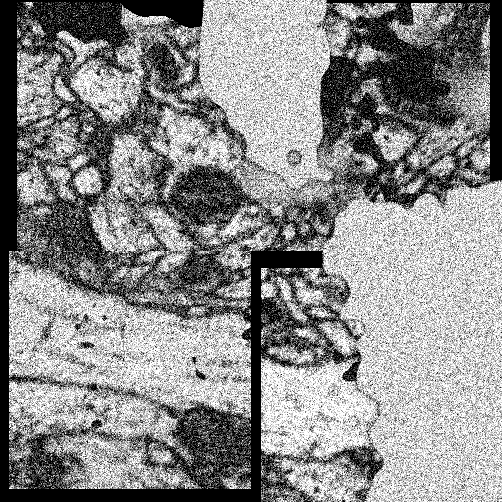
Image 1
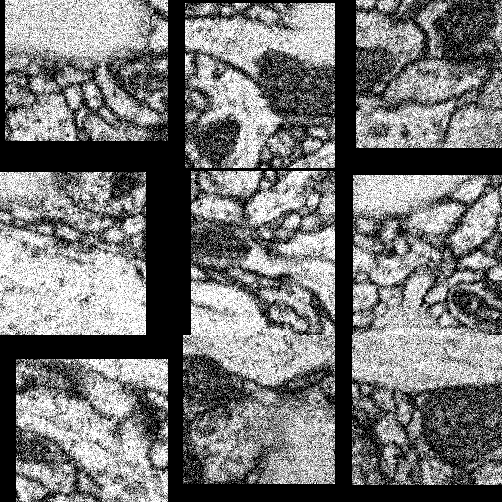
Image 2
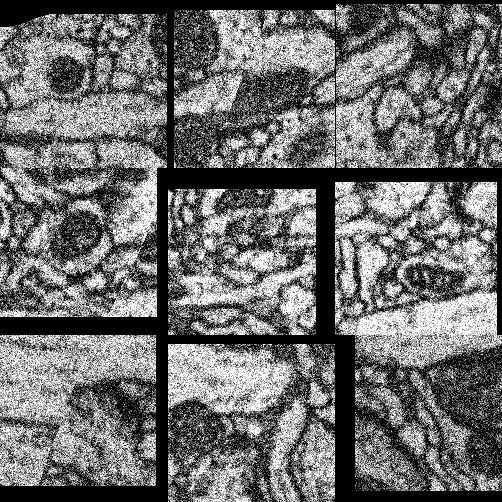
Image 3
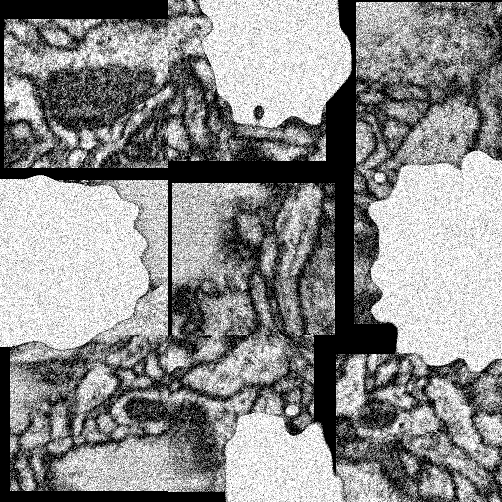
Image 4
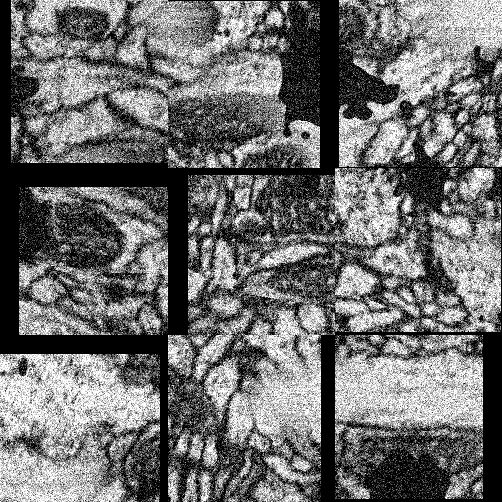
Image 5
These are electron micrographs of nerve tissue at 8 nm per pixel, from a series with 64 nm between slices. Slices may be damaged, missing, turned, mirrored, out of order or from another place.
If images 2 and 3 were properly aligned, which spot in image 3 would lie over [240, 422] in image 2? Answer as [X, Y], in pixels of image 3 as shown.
[241, 463]

